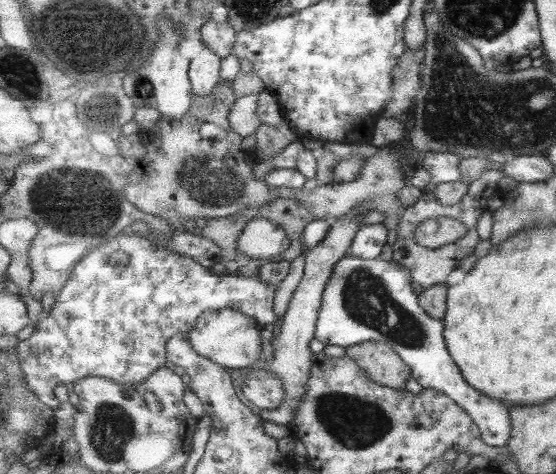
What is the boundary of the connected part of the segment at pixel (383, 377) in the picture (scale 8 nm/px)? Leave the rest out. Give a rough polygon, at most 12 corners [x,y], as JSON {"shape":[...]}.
{"shape":[[386,342],[347,348],[368,378],[406,390],[412,369]]}

